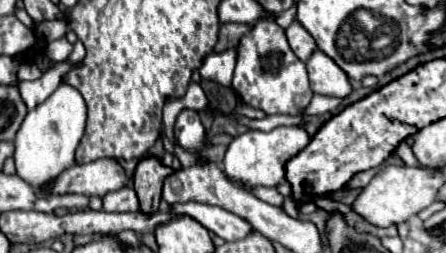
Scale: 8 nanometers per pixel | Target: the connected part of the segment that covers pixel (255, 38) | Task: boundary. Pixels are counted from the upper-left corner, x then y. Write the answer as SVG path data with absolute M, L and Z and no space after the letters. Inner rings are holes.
M275 21L257 23L241 39L235 75L233 75L233 89L247 105L265 111L267 115L275 115L275 113L301 115L313 97L305 63L291 51L285 31ZM269 59L273 59L275 63L275 73L269 71L267 67Z

